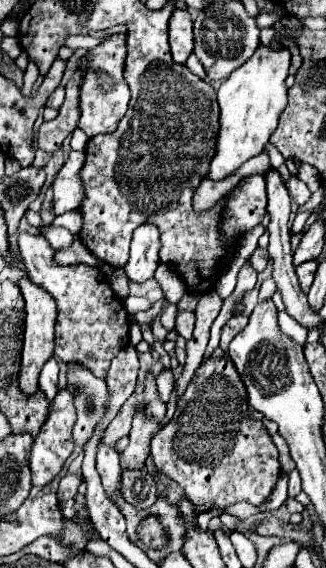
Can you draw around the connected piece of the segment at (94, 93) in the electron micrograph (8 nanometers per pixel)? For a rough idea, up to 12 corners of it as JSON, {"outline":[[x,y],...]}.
{"outline":[[125,34],[79,60],[79,128],[115,132],[129,104]]}

